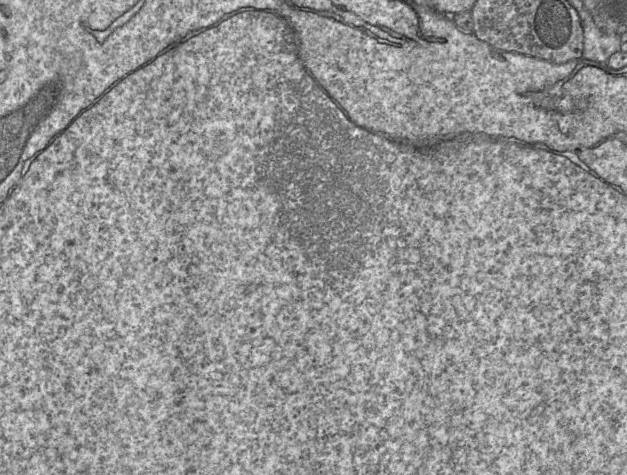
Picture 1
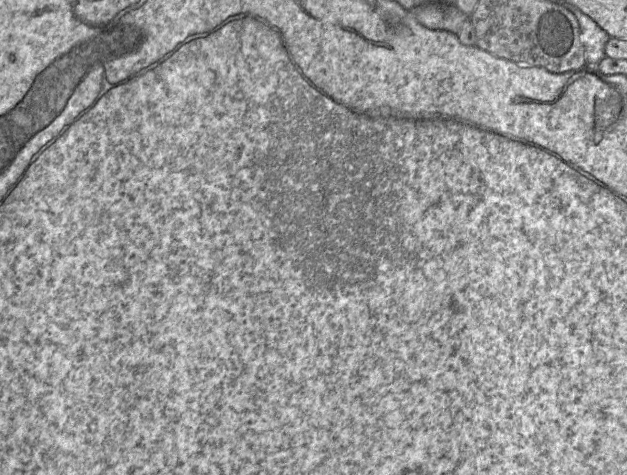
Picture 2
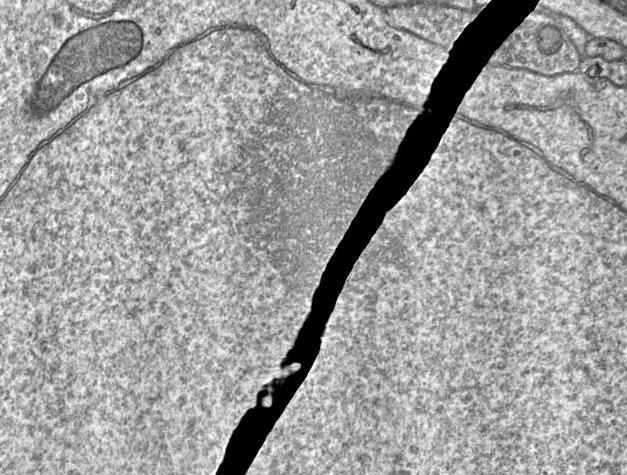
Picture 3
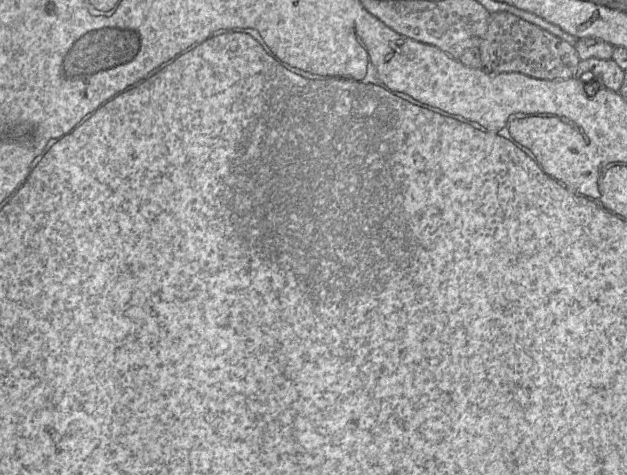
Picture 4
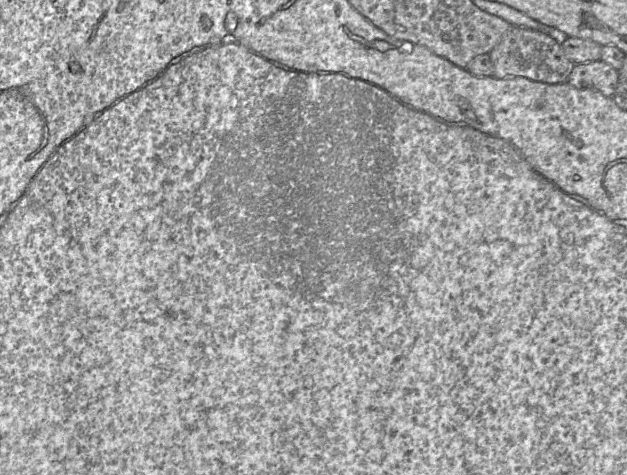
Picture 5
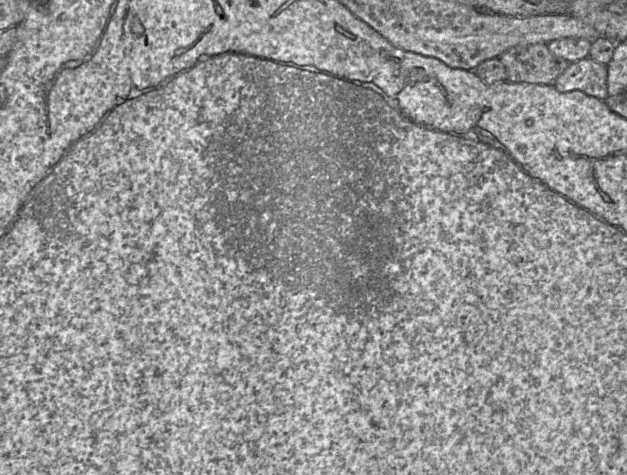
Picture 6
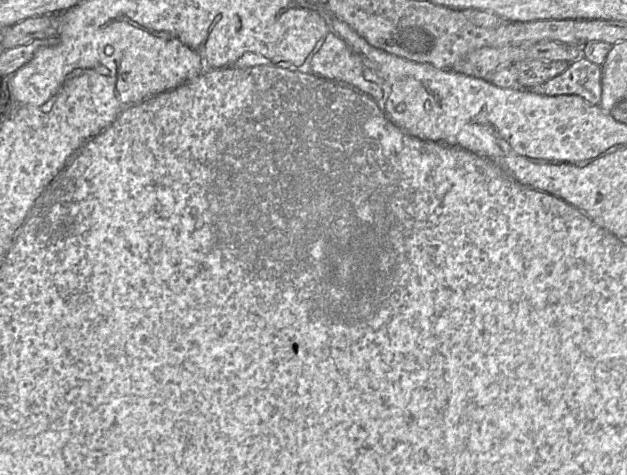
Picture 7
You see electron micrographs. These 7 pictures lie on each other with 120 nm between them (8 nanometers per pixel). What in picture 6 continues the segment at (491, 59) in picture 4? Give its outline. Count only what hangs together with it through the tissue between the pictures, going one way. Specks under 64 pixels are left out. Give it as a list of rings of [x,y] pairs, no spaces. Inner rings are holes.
[[[547,44],[516,46],[505,51],[498,59],[506,68],[506,81],[533,85],[553,85],[570,65],[565,59],[553,55]]]

